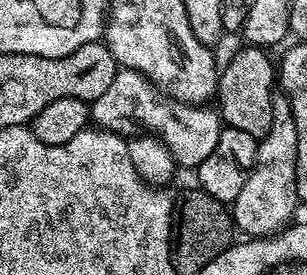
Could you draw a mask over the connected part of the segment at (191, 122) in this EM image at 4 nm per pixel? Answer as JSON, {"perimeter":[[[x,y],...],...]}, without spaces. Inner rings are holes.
{"perimeter":[[[120,68],[115,74],[113,83],[102,93],[97,100],[90,102],[91,121],[98,128],[109,132],[122,134],[123,129],[130,125],[140,125],[140,130],[160,138],[167,150],[173,155],[176,166],[191,165],[198,167],[209,154],[213,147],[217,147],[217,139],[221,128],[221,117],[214,108],[194,107],[182,103],[168,103],[158,99],[156,90],[147,78],[132,69]],[[215,112],[215,113],[214,113]],[[179,125],[183,129],[179,129]]]}

